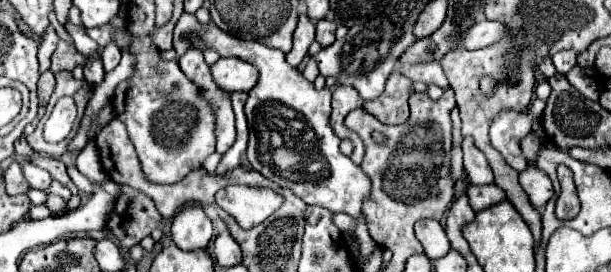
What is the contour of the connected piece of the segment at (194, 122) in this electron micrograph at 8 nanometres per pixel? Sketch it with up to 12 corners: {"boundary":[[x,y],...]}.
{"boundary":[[132,36],[112,106],[146,180],[214,152],[214,114],[178,62]]}

